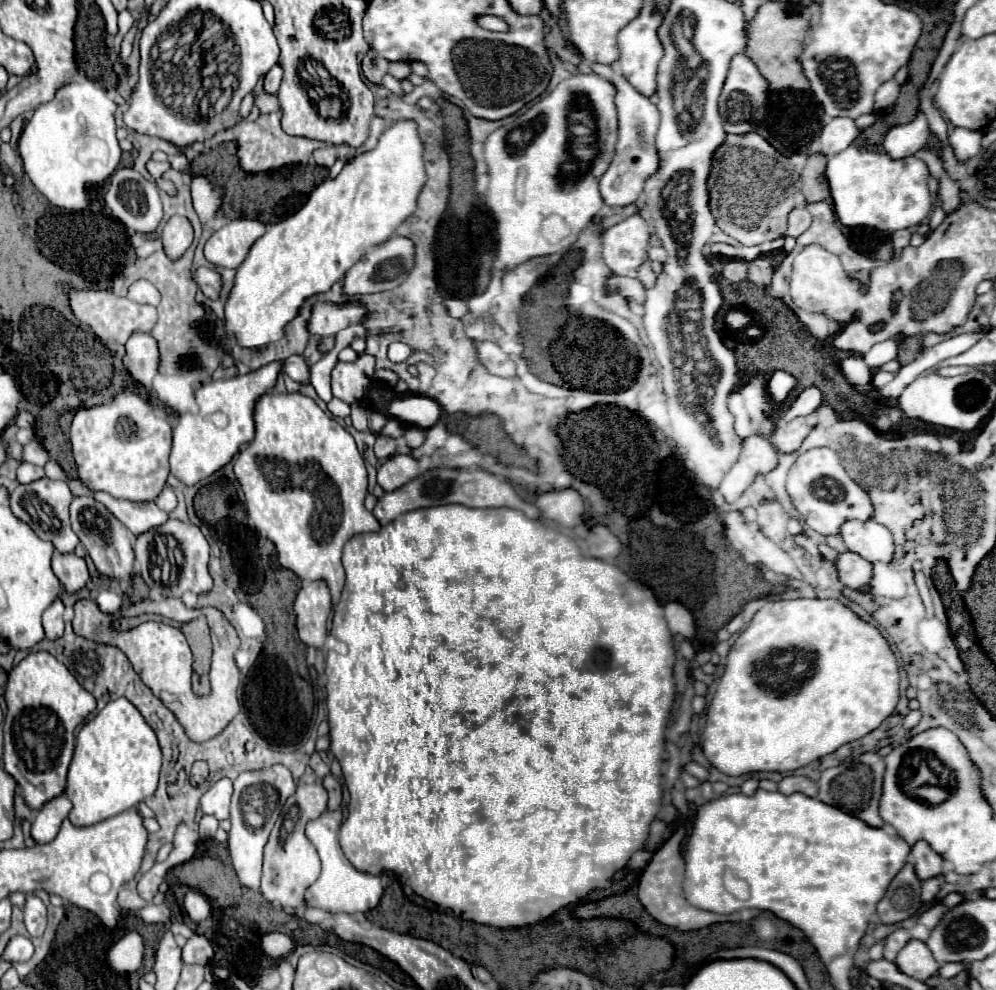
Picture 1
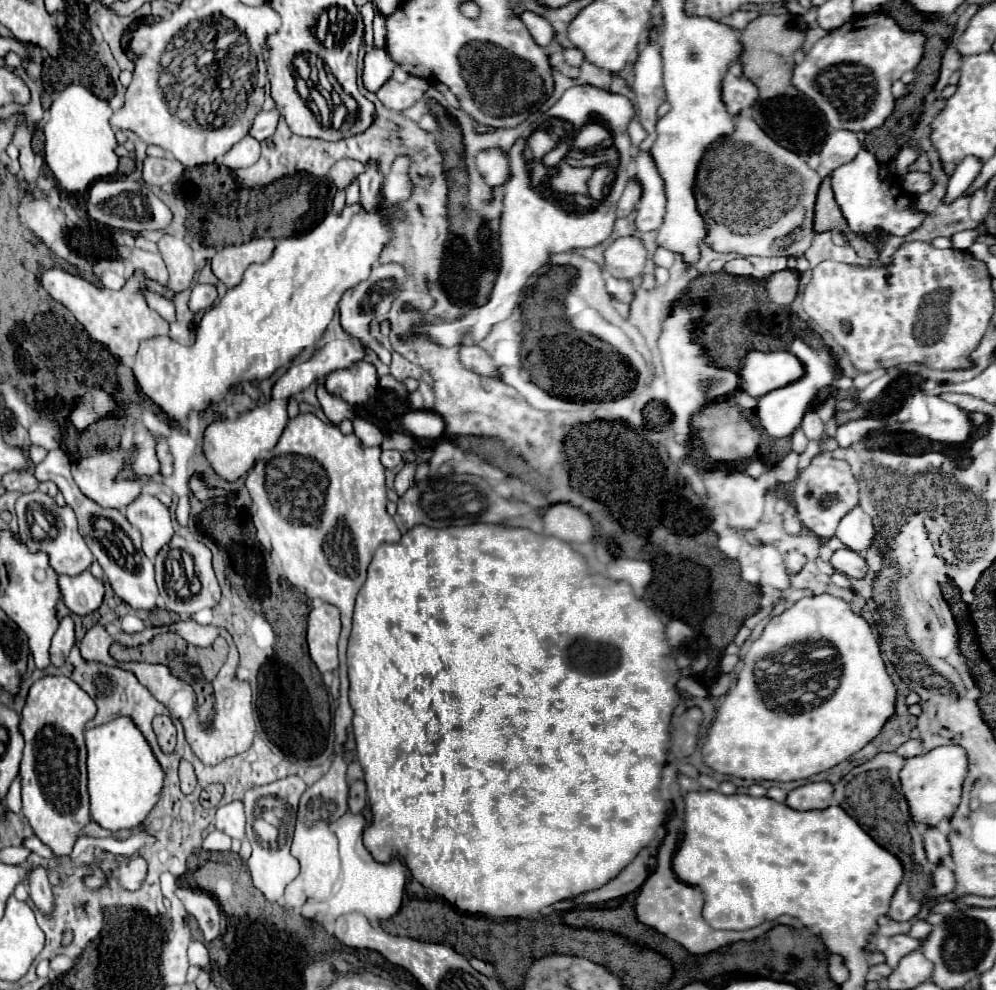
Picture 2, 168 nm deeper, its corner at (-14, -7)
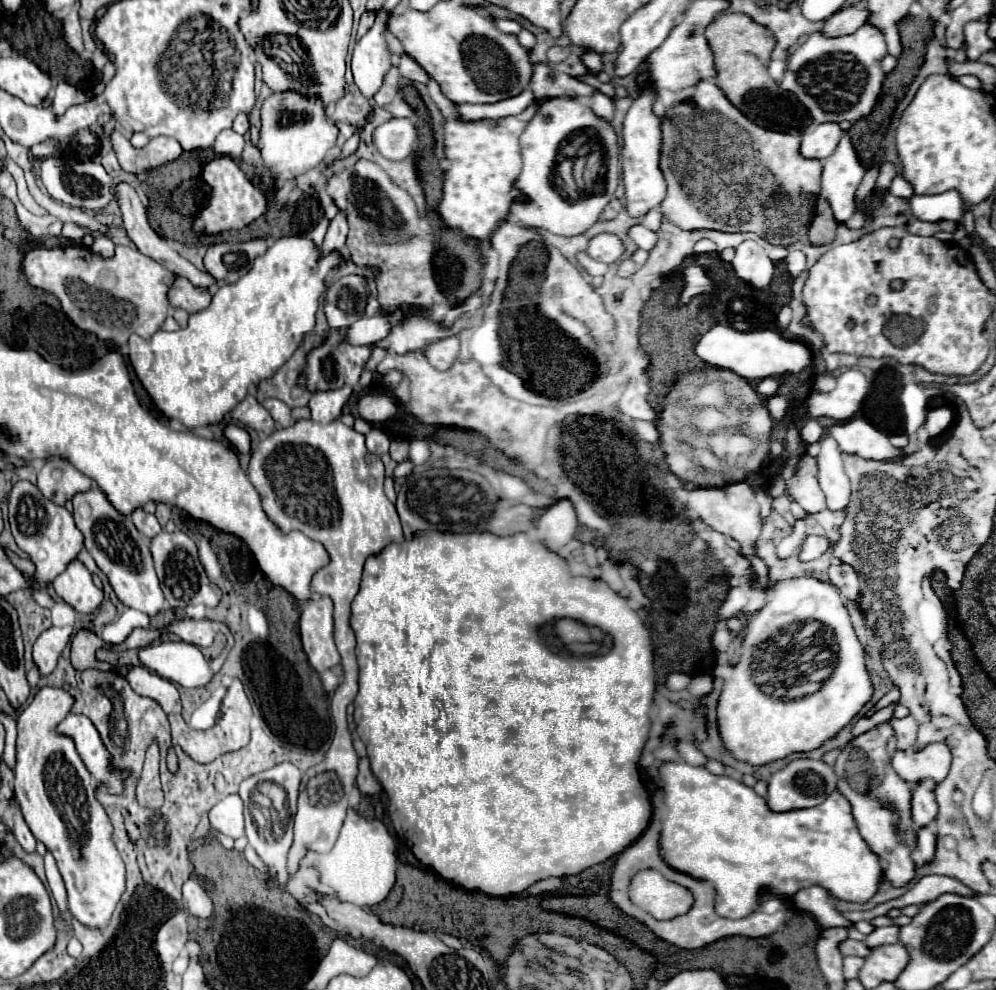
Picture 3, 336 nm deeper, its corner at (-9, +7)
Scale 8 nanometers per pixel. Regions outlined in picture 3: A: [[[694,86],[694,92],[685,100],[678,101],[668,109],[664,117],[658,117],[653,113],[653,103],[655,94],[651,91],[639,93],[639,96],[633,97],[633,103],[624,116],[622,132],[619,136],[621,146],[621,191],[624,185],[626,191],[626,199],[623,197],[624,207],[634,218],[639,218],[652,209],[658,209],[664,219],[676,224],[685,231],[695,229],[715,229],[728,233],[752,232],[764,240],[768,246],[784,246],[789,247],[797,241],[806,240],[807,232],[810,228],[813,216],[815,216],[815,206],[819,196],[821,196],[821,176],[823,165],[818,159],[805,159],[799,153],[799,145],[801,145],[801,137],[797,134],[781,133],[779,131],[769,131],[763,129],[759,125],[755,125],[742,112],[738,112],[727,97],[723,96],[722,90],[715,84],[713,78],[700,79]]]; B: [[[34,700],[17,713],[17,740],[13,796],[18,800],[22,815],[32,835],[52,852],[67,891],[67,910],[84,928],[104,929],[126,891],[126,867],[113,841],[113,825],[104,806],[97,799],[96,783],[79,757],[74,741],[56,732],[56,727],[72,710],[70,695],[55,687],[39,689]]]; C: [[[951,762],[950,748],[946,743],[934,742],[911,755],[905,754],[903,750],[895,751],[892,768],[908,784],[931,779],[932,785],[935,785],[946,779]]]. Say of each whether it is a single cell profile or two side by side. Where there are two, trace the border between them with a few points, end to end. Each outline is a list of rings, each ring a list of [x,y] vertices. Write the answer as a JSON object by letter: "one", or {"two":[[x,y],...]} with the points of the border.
{"A":{"two":[[662,117],[658,168],[665,182],[666,191],[658,208]]},"B":"one","C":"one"}

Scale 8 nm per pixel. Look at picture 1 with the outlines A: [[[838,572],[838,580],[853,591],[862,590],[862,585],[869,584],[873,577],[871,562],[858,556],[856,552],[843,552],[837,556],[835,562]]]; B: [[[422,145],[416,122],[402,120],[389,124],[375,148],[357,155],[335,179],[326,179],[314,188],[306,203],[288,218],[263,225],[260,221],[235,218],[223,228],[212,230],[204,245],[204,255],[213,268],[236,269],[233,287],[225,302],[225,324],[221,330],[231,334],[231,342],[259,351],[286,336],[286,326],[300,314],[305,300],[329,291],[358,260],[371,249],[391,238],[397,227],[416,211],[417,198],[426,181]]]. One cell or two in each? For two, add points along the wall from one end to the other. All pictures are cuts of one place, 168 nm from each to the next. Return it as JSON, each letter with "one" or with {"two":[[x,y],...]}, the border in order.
{"A":"one","B":{"two":[[265,225],[265,231],[250,246],[237,268]]}}

